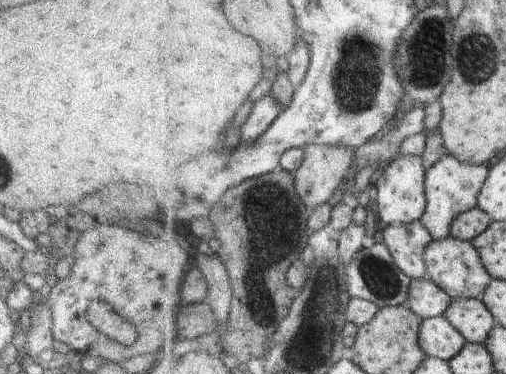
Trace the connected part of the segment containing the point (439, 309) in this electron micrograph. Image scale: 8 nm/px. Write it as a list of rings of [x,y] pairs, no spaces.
[[[413,279],[408,306],[424,321],[428,318],[444,316],[453,297],[432,279]]]

